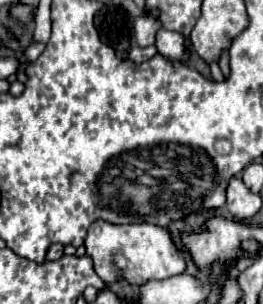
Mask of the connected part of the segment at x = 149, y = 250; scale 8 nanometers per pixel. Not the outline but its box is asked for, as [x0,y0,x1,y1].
[84,220,184,284]

